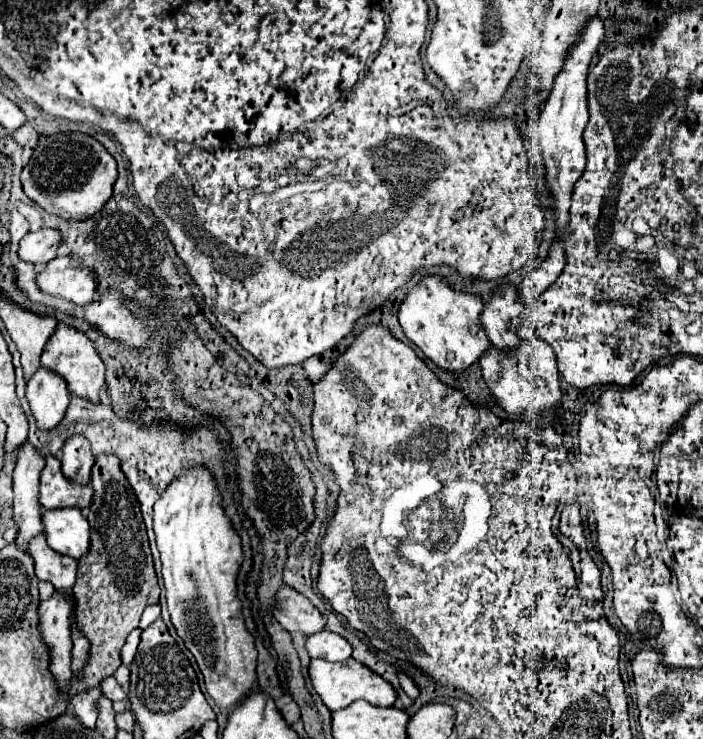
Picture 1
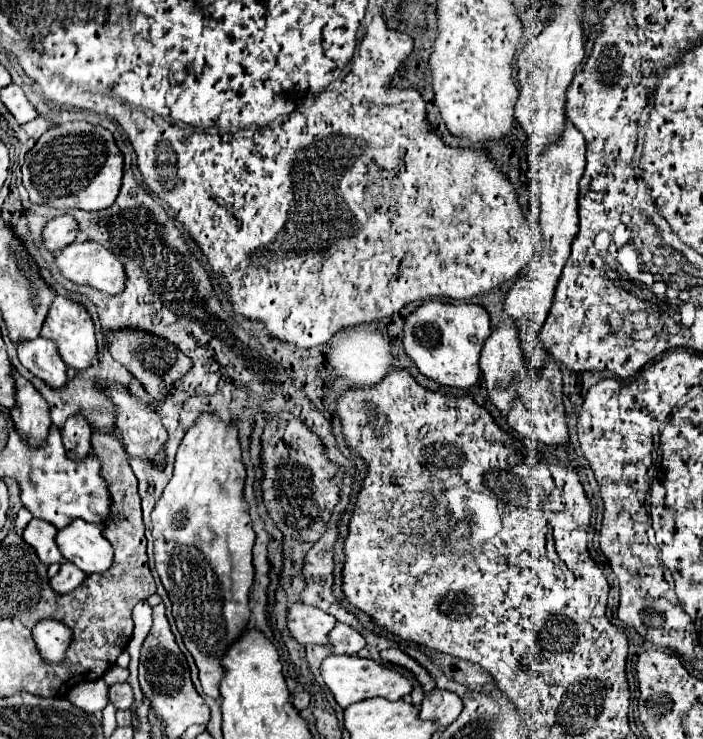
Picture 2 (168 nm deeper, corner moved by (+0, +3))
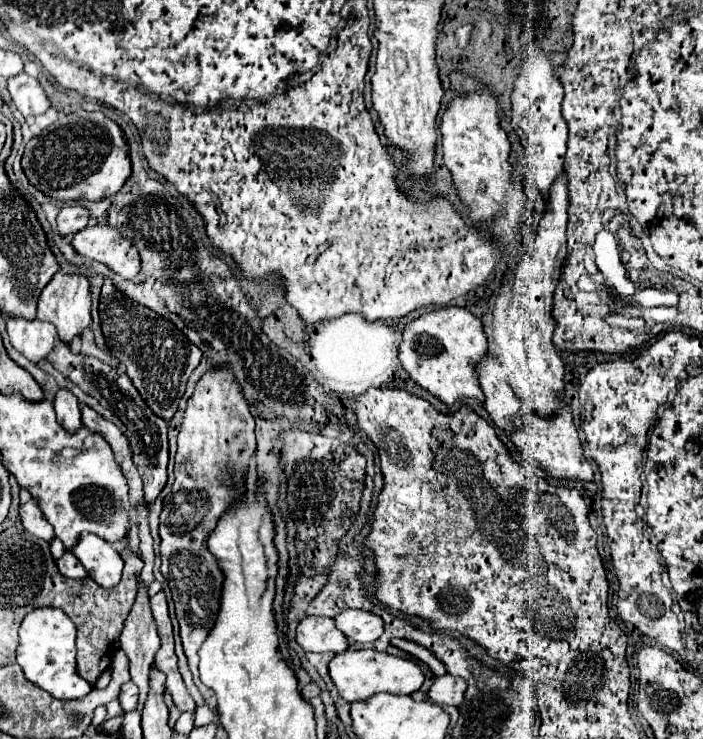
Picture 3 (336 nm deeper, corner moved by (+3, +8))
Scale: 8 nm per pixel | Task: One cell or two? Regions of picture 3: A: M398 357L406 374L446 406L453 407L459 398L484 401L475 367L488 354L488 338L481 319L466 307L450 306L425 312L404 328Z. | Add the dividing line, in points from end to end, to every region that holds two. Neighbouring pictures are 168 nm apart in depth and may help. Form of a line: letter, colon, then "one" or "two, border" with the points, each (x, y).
A: one

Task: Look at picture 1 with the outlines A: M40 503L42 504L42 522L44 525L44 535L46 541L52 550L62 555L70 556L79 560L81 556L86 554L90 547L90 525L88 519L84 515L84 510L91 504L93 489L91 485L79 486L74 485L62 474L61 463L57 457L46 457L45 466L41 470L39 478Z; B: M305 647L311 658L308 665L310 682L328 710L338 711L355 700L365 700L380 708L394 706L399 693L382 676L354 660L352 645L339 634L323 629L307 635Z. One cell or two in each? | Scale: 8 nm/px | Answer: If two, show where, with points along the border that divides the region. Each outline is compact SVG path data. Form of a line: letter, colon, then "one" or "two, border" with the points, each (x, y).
A: two, border (44, 510), (46, 508), (69, 506), (78, 507), (83, 510)
B: two, border (352, 657), (350, 656), (337, 662), (322, 658), (311, 659)

